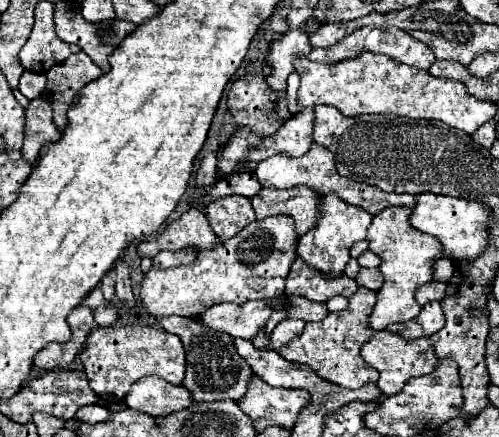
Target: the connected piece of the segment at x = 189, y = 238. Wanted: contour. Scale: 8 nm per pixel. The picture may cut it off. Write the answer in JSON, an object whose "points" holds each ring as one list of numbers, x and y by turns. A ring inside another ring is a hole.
{"points":[[192,208,184,212,178,220,170,222,162,234,156,238,144,240,138,244,140,256,154,258,162,250,184,250,188,246,196,248,198,252,202,250,212,250,220,244,220,238,214,234,214,230,208,224,208,218]]}

